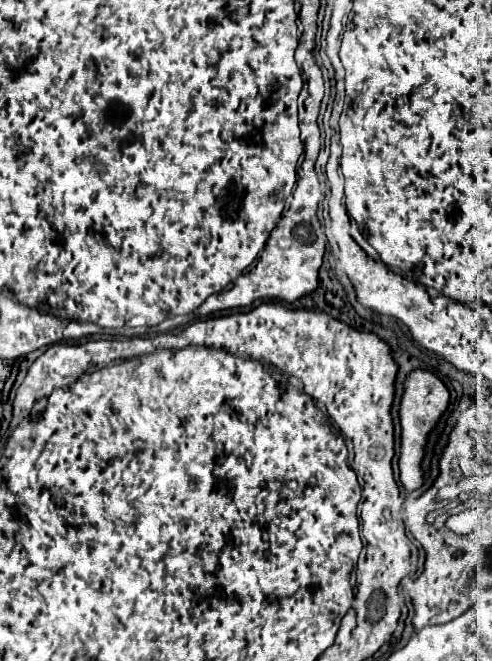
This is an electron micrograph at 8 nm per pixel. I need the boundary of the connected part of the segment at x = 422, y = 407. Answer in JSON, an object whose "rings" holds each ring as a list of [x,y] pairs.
{"rings":[[[411,370],[403,382],[403,388],[405,390],[399,404],[399,420],[401,420],[401,456],[399,456],[401,476],[399,478],[405,490],[413,492],[423,484],[423,472],[421,472],[423,448],[427,442],[427,434],[433,430],[441,414],[447,410],[449,390],[437,376],[433,376],[427,370]]]}

